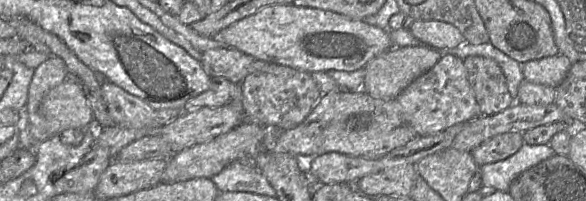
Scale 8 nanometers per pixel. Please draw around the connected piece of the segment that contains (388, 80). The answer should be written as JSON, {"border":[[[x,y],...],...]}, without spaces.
{"border":[[[421,43],[414,46],[392,47],[373,57],[364,65],[365,75],[362,90],[376,99],[393,99],[415,78],[436,64],[441,55],[441,51]]]}

